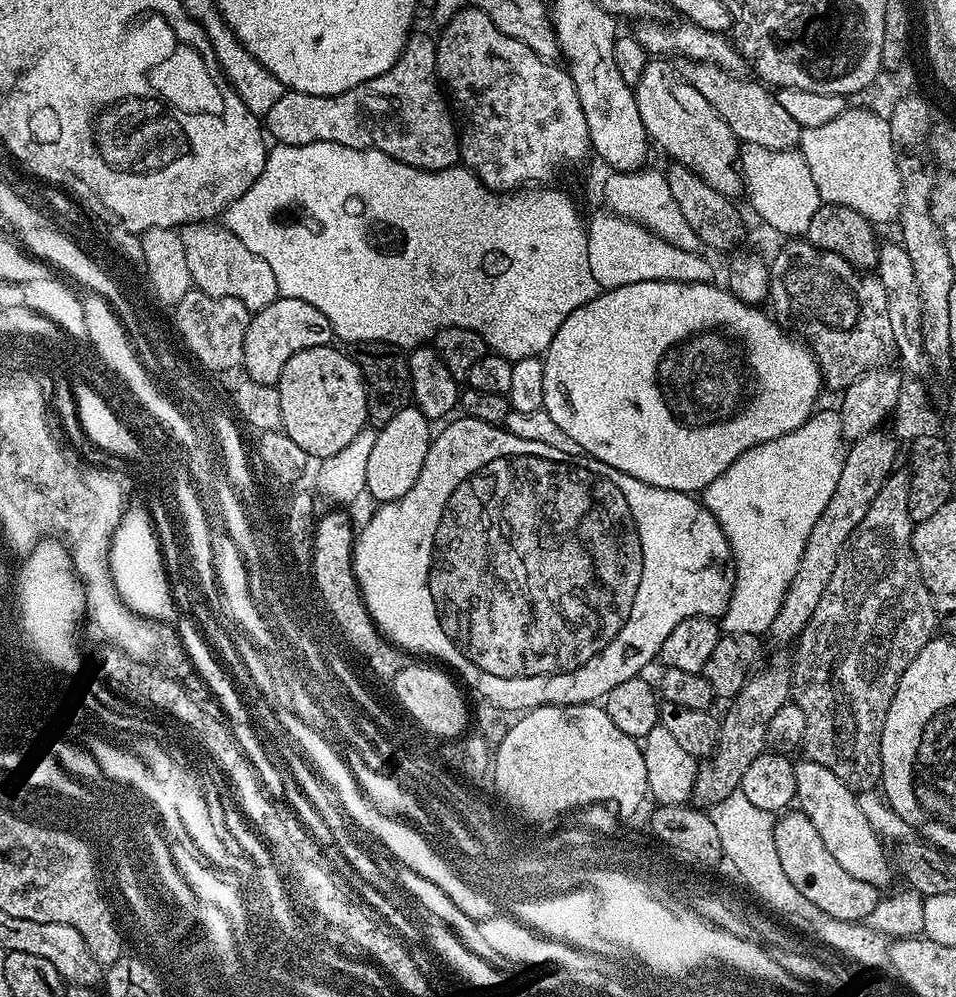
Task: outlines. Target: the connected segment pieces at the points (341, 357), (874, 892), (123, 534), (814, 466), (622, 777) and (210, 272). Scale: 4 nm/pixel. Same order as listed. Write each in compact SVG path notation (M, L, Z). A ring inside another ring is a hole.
M332 344L314 346L310 350L298 350L286 366L282 366L280 380L274 385L278 390L278 402L282 402L282 431L300 446L309 458L324 461L341 452L358 432L368 424L368 391L364 385L362 370L347 351L339 352Z
M785 811L775 821L773 836L784 875L790 878L790 882L803 897L810 899L824 911L829 920L864 922L882 899L881 893L874 886L870 886L870 882L858 882L858 878L846 874L846 870L838 866L834 854L826 850L818 830L814 830L814 822L810 822L810 818L806 818L804 812Z
M129 508L123 512L112 535L108 565L120 600L137 616L148 617L168 625L177 623L180 611L174 602L172 585L165 572L166 558L161 554L156 524L145 508Z
M820 410L798 430L746 450L704 488L702 503L726 534L732 551L732 593L720 618L724 632L762 636L771 629L794 570L802 562L806 538L838 486L845 451L839 411Z
M589 702L586 704L544 704L541 708L530 708L527 712L519 717L520 720L511 725L503 738L500 745L494 748L496 760L496 776L498 777L498 790L505 801L512 800L512 804L524 816L556 816L559 812L571 813L573 810L583 809L584 804L590 798L608 795L614 797L614 802L618 802L622 806L636 806L636 799L639 791L648 792L646 762L644 761L643 750L638 743L637 737L622 734L622 730L618 730L618 726L614 726L614 722L610 722L610 718L604 713L603 707L599 703Z
M223 223L186 224L179 229L178 235L182 242L182 250L186 254L188 276L199 283L199 292L210 294L214 298L238 298L238 302L242 302L242 306L246 306L251 313L270 306L270 302L274 302L280 296L278 282L274 282L274 270L270 270L270 266L266 266L266 262L258 258L254 250L246 250L242 238L238 238Z

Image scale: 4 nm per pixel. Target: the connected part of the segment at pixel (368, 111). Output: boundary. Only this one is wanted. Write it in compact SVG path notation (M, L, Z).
M419 30L409 35L402 54L394 66L386 70L386 74L378 74L378 78L370 78L370 82L362 82L362 86L354 86L354 90L346 90L337 96L315 96L286 90L282 98L270 106L262 118L262 124L276 144L286 146L334 142L351 148L373 148L393 156L403 164L424 168L427 172L441 172L443 168L454 168L461 163L458 124L436 75L436 40Z

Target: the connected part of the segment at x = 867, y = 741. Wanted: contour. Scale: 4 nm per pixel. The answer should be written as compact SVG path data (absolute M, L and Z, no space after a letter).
M893 471L892 475L888 477L888 481L884 483L882 490L878 490L874 502L870 502L870 510L866 510L866 518L862 518L862 522L858 522L854 534L850 534L850 538L842 546L842 550L838 554L838 562L834 566L834 574L830 574L830 582L826 582L826 590L822 590L822 599L818 602L812 617L809 618L808 625L804 627L803 632L795 641L794 649L796 648L796 653L790 656L790 667L792 669L791 699L800 707L802 714L806 714L806 734L802 745L803 755L809 760L818 762L818 766L826 766L826 770L830 770L830 774L838 774L838 778L842 778L842 782L846 782L846 786L857 794L875 789L881 783L882 754L880 753L880 747L882 746L882 726L886 722L890 702L898 690L898 682L902 678L902 674L906 674L906 666L910 666L910 662L914 662L918 650L922 650L922 646L926 646L926 642L930 642L938 632L938 620L936 624L938 613L932 601L930 590L924 584L920 567L916 562L916 555L912 549L914 525L910 518L910 475L907 471L900 471Z

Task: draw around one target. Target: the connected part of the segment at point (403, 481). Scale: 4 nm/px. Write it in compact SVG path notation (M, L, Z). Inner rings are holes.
M414 406L398 410L386 426L376 433L374 450L370 453L366 467L366 492L376 502L387 502L402 498L418 478L422 462L426 462L428 448L432 445L433 425Z

